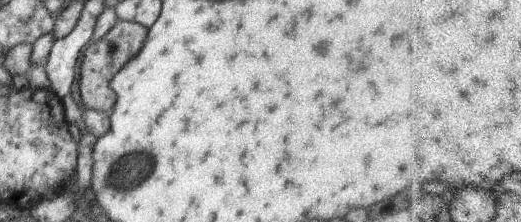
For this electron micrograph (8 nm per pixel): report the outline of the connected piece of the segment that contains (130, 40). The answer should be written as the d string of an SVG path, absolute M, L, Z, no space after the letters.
M119 20L97 43L90 43L85 49L83 63L81 63L80 94L87 109L111 113L117 103L117 95L111 89L111 80L130 59L141 51L147 34L148 28L144 25Z

